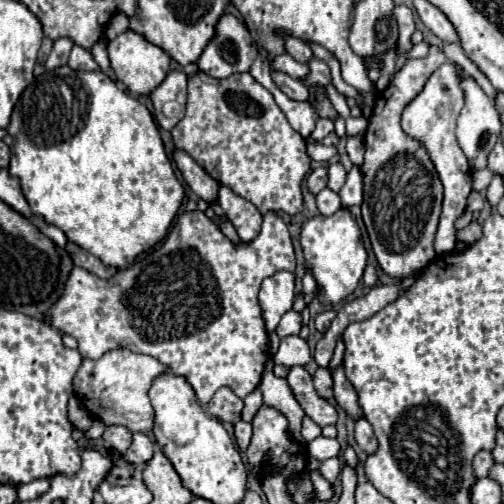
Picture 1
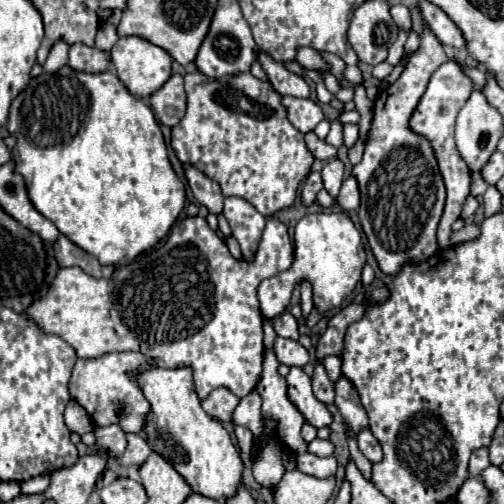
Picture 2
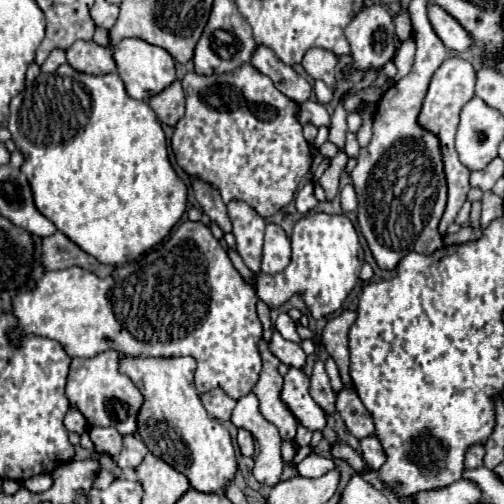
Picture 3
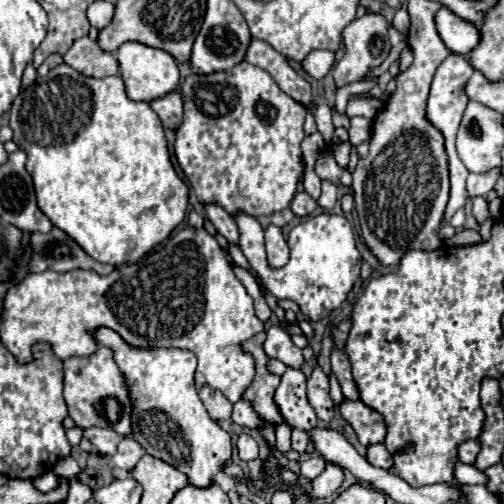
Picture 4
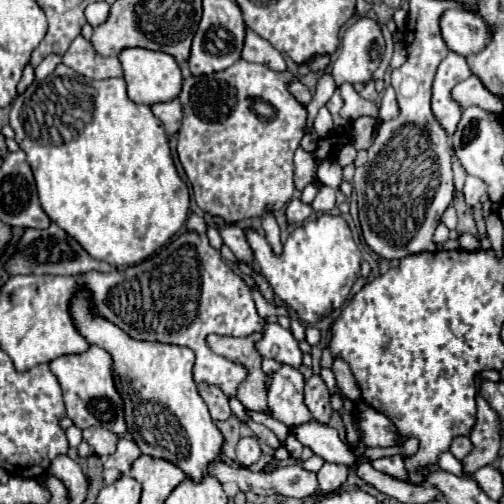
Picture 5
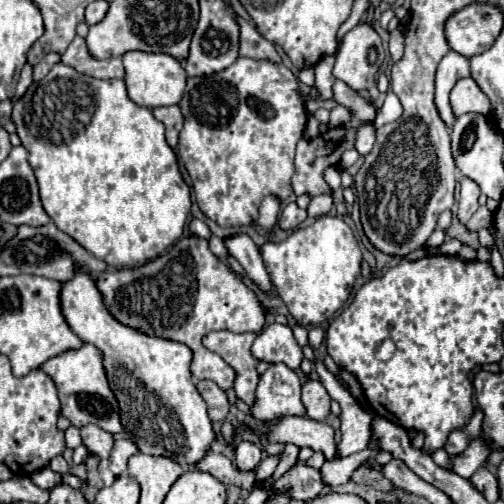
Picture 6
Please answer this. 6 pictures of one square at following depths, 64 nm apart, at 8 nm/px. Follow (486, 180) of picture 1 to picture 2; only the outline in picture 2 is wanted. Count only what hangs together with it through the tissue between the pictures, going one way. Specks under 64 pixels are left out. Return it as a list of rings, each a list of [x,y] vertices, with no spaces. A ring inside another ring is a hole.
[[[476,172],[476,174],[472,174],[472,188],[470,188],[470,196],[474,196],[474,198],[478,198],[478,196],[482,196],[484,192],[486,192],[486,182],[482,180],[482,176],[480,176],[480,172]]]

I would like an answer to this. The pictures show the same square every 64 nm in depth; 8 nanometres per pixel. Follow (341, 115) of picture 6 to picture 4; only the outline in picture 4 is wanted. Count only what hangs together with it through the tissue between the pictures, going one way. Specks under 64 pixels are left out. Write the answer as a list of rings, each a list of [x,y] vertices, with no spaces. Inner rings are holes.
[[[350,96],[348,98],[348,106],[346,106],[346,116],[354,118],[354,116],[366,116],[366,118],[376,118],[376,114],[380,112],[382,102],[376,98],[362,98],[362,96]]]

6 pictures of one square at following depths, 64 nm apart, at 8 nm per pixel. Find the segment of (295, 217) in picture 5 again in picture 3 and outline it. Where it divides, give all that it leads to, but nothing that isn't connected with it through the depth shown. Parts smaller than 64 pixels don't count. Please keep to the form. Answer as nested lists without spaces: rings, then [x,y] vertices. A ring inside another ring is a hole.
[[[306,182],[306,186],[304,186],[304,188],[298,192],[298,196],[296,196],[296,210],[302,212],[302,214],[306,214],[306,212],[310,212],[316,204],[318,204],[318,200],[314,198],[314,184],[312,184],[312,182]]]

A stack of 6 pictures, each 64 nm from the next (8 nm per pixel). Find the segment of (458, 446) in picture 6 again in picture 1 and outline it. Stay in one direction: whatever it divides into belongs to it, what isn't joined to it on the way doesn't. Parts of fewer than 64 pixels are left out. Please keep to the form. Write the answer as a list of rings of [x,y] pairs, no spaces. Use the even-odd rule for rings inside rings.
[[[480,450],[476,456],[474,456],[474,460],[472,460],[472,468],[474,468],[474,476],[486,476],[488,474],[488,470],[492,468],[492,464],[494,464],[494,460],[492,460],[492,454],[488,452],[488,450]]]

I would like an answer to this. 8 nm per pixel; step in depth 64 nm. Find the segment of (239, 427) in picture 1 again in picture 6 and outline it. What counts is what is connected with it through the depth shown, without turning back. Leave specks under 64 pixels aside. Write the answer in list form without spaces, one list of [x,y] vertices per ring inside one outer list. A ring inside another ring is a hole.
[[[240,440],[236,446],[236,468],[242,472],[254,472],[260,464],[260,446],[248,440]]]

